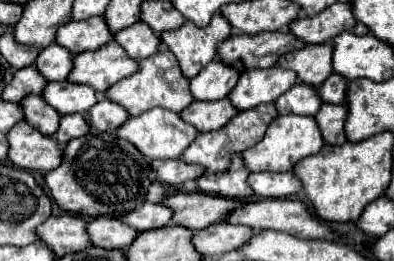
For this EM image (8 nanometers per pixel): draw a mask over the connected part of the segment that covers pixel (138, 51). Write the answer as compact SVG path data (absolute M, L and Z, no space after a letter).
M136 22L114 34L114 40L138 62L156 54L160 46L160 36L156 36L146 22Z

